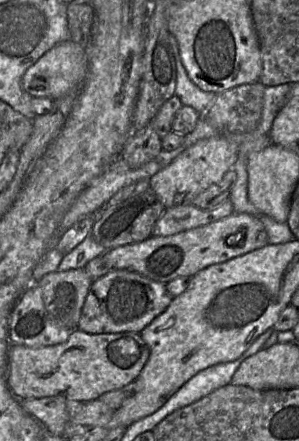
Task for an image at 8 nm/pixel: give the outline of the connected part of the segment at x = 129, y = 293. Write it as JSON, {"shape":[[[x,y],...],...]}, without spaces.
{"shape":[[[112,269],[90,286],[77,329],[89,334],[140,333],[169,306],[173,298],[163,283],[133,271]]]}

